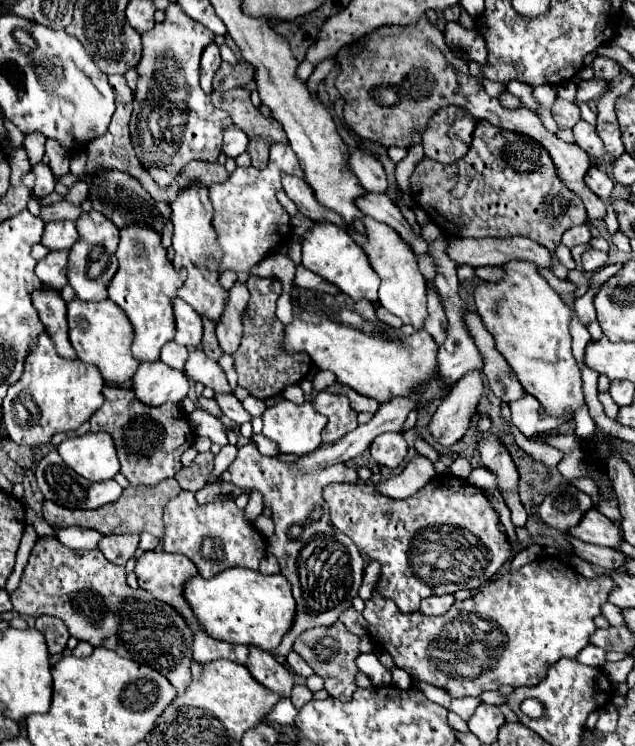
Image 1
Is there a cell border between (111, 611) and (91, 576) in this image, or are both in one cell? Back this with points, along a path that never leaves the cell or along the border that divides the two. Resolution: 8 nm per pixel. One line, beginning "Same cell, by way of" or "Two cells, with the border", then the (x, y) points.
Same cell, by way of (86, 592)

